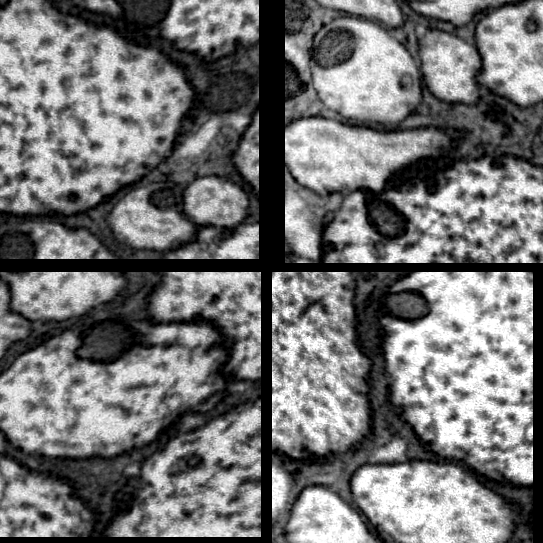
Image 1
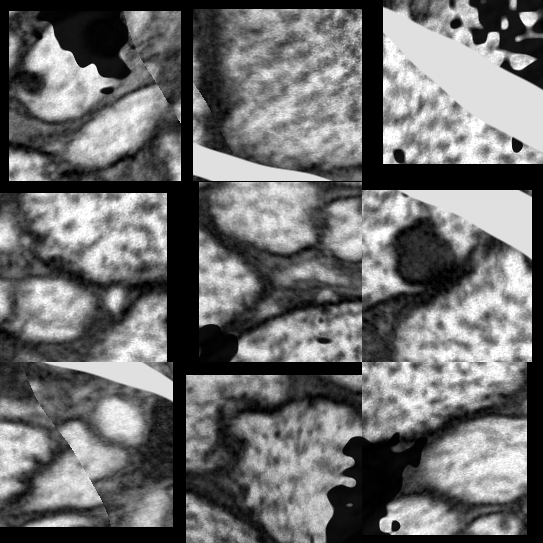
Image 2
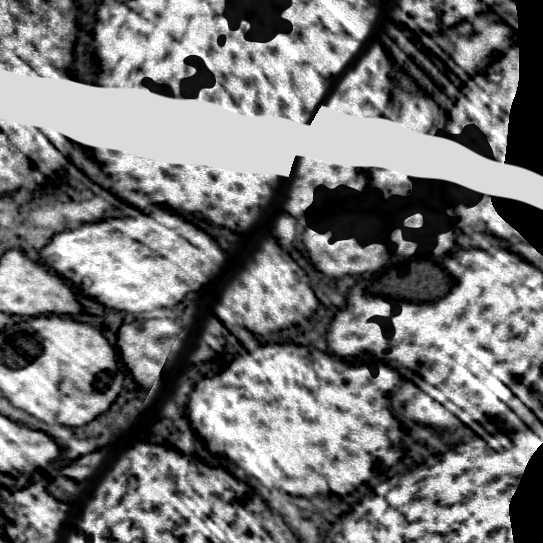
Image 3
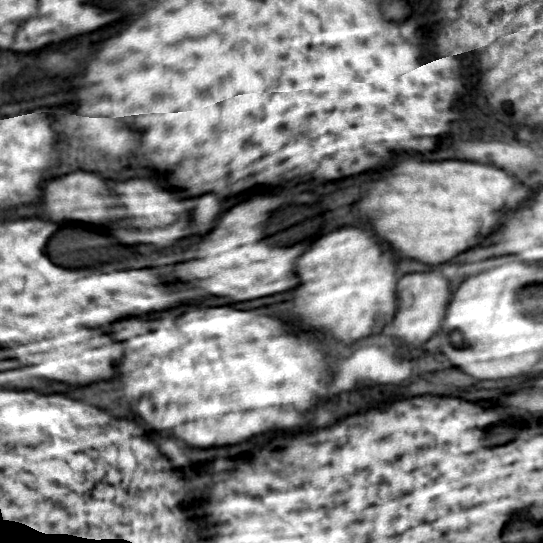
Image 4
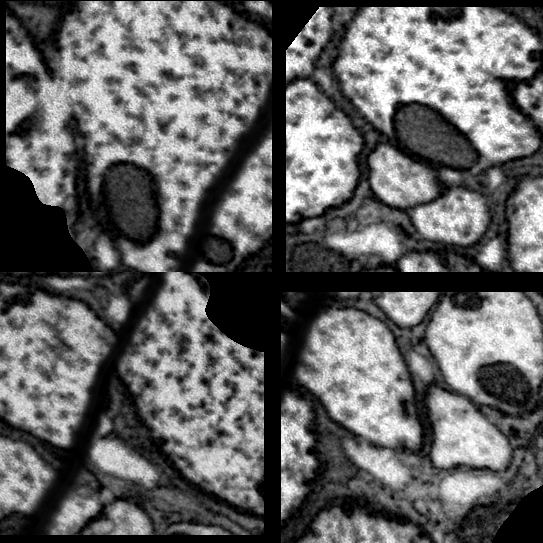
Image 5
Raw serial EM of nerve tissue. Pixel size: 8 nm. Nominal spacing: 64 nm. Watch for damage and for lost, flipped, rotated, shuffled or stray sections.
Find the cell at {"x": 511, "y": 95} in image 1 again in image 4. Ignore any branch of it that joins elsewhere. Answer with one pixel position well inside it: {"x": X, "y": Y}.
{"x": 347, "y": 285}

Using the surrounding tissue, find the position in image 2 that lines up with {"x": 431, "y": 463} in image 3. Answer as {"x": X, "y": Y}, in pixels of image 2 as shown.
{"x": 219, "y": 508}

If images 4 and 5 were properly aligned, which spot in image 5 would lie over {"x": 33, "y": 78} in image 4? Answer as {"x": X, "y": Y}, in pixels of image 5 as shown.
{"x": 305, "y": 262}

